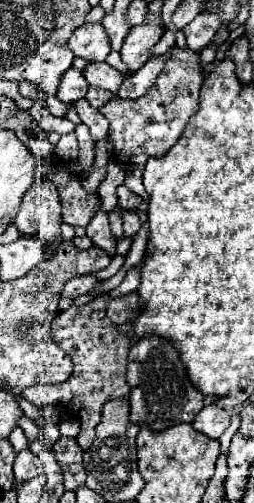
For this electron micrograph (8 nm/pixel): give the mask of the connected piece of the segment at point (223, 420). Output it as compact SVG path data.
M209 404L209 406L205 406L205 408L197 414L197 420L193 422L193 428L199 430L201 434L209 436L209 438L219 440L221 434L229 428L229 424L231 424L229 414L227 414L225 410L221 410L221 408Z

